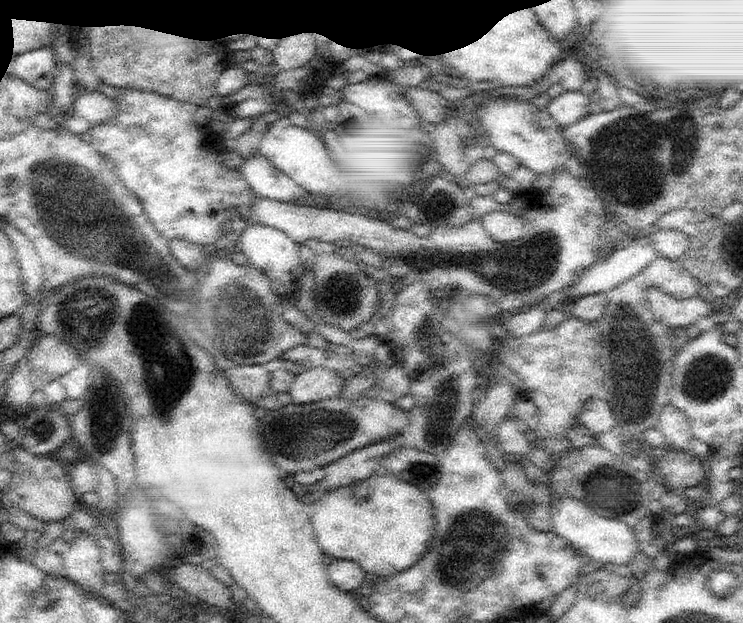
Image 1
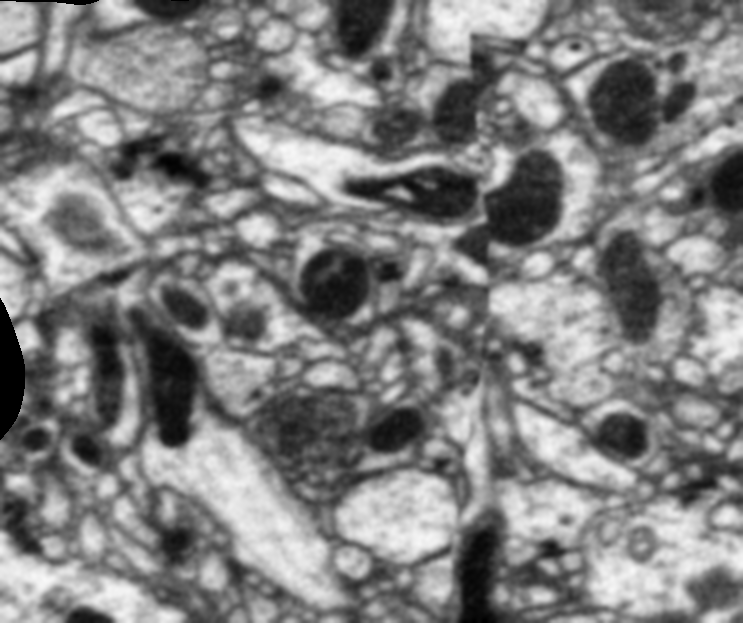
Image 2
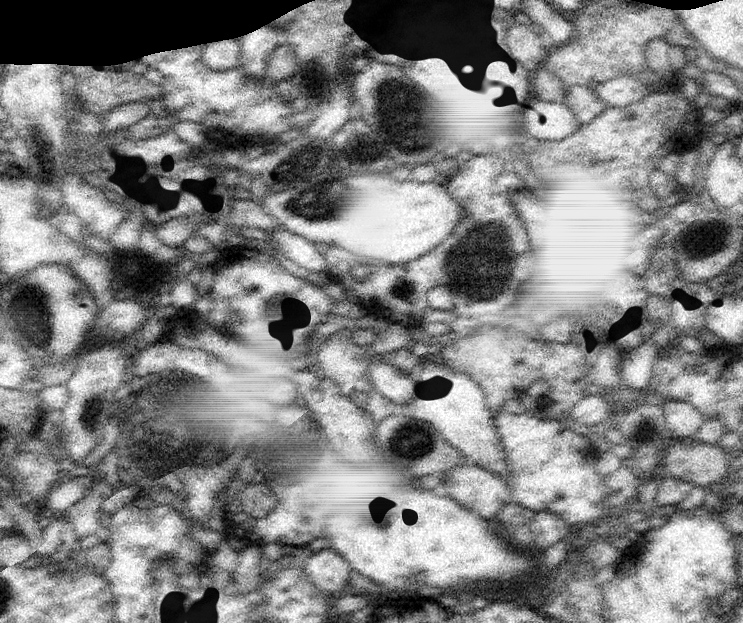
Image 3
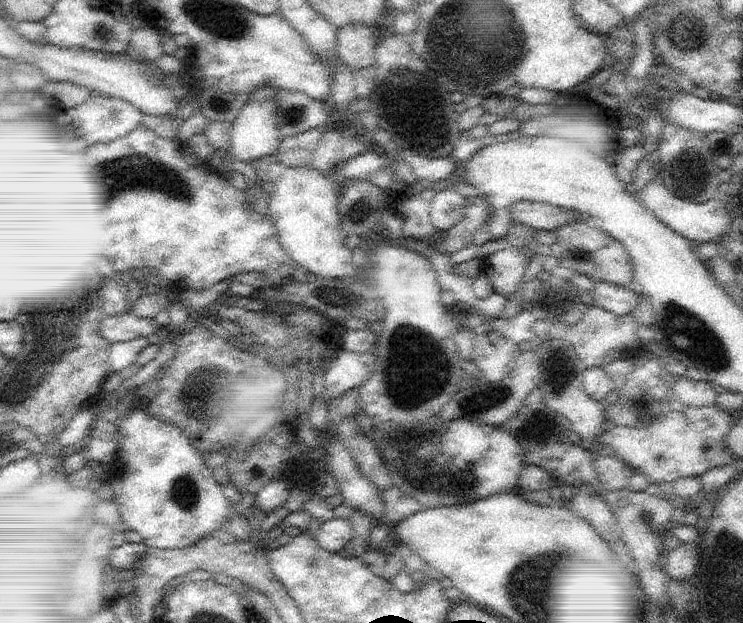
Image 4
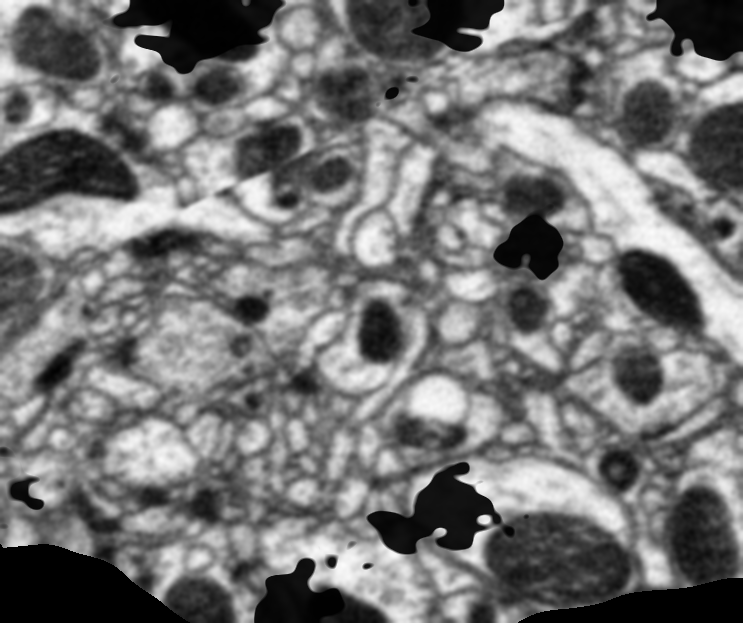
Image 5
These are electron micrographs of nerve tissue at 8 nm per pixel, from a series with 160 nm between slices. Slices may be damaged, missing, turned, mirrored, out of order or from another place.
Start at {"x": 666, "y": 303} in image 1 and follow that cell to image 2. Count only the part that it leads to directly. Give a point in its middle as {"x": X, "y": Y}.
{"x": 694, "y": 254}

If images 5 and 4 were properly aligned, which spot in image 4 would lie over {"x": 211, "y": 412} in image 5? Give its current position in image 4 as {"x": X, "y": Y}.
{"x": 238, "y": 451}

